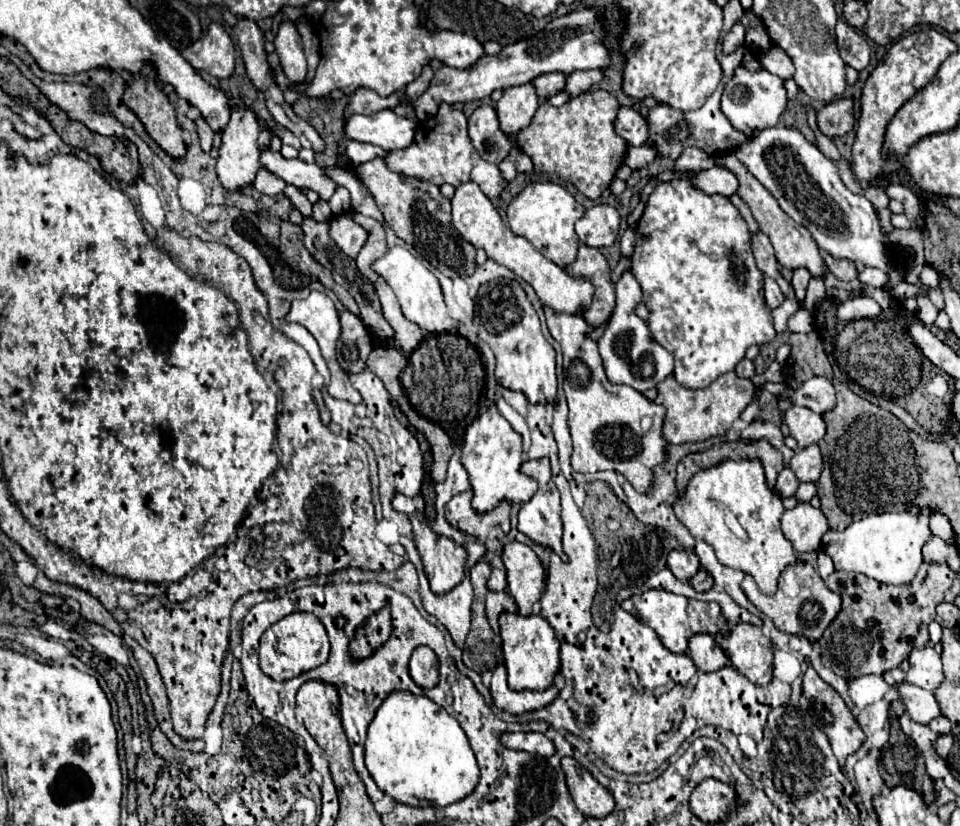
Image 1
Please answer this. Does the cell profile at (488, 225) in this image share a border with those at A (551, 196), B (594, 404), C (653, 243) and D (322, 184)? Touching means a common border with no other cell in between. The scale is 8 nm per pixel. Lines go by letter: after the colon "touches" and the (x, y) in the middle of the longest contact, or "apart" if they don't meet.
A: touches (533, 246)
B: touches (560, 312)
C: apart
D: apart

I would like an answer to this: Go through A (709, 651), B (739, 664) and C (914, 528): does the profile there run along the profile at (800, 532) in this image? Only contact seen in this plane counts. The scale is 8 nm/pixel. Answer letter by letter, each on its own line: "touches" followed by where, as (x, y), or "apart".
A: apart
B: apart
C: touches (822, 538)

